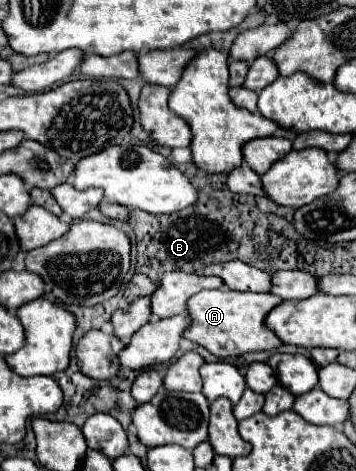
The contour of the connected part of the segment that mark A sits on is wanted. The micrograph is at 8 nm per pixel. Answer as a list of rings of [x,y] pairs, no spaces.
[[[231,289],[201,291],[187,301],[187,315],[191,319],[183,337],[205,347],[209,353],[225,359],[239,357],[249,351],[269,351],[281,345],[281,341],[265,327],[265,315],[277,307],[283,299],[271,293],[239,293]]]

